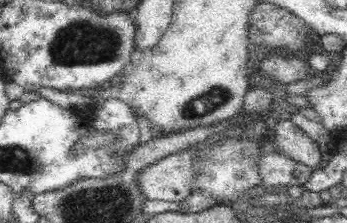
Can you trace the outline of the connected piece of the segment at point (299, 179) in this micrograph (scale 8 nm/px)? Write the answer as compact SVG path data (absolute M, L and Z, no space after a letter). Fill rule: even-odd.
M267 151L259 160L257 167L261 168L260 177L264 178L264 186L301 186L315 174L311 168L305 167L305 164L299 164L292 158L277 153Z

